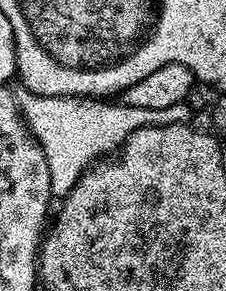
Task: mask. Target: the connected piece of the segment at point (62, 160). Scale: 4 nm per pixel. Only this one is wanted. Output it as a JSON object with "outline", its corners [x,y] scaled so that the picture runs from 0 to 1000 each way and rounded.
{"outline":[[[128,326],[124,347],[102,347],[97,395],[142,471],[177,498],[186,529],[204,529],[204,570],[221,570],[221,625],[230,670],[279,680],[345,625],[367,591],[394,588],[447,543],[509,526],[531,498],[593,460],[593,447],[628,447],[668,426],[730,423],[735,399],[717,385],[655,385],[628,364],[575,364],[544,351],[473,351],[416,337],[345,330],[150,330]]]}

